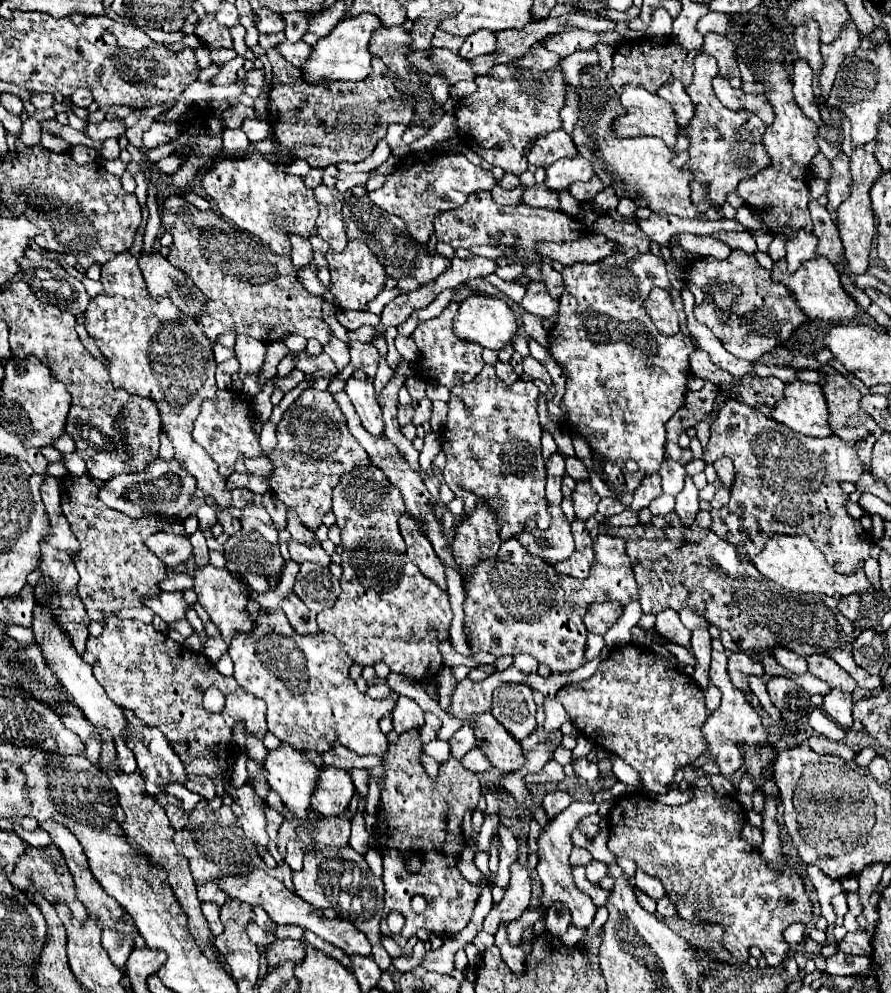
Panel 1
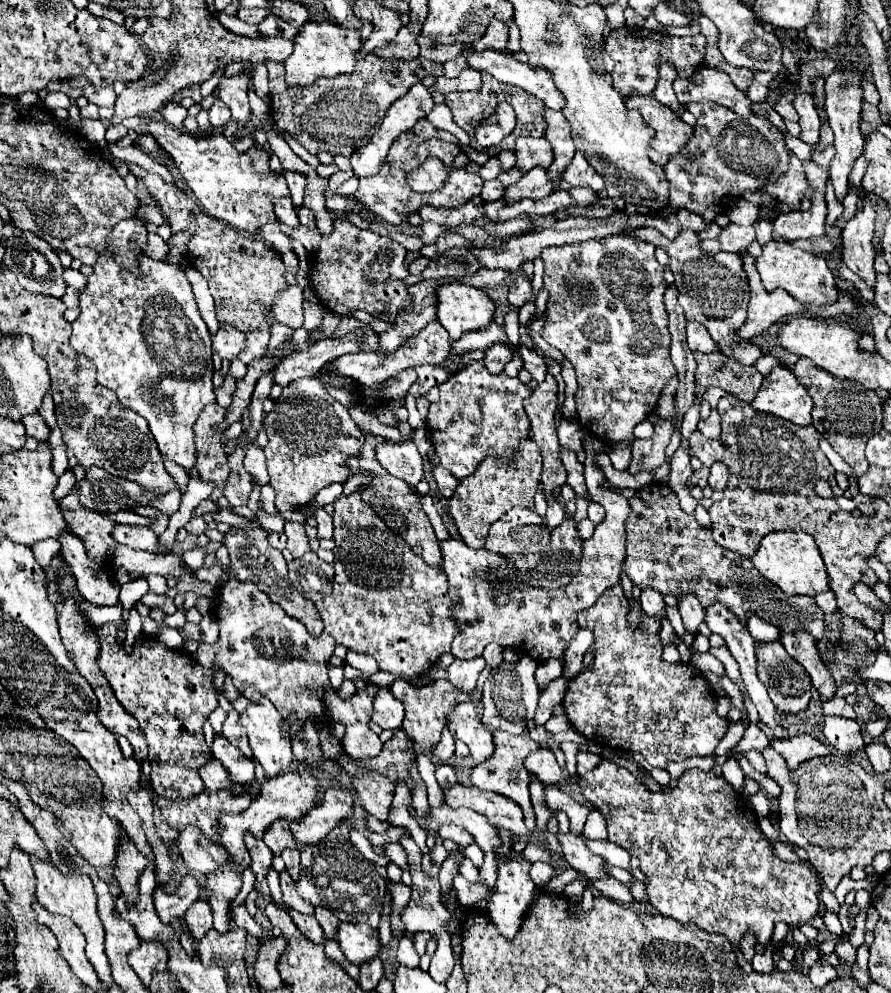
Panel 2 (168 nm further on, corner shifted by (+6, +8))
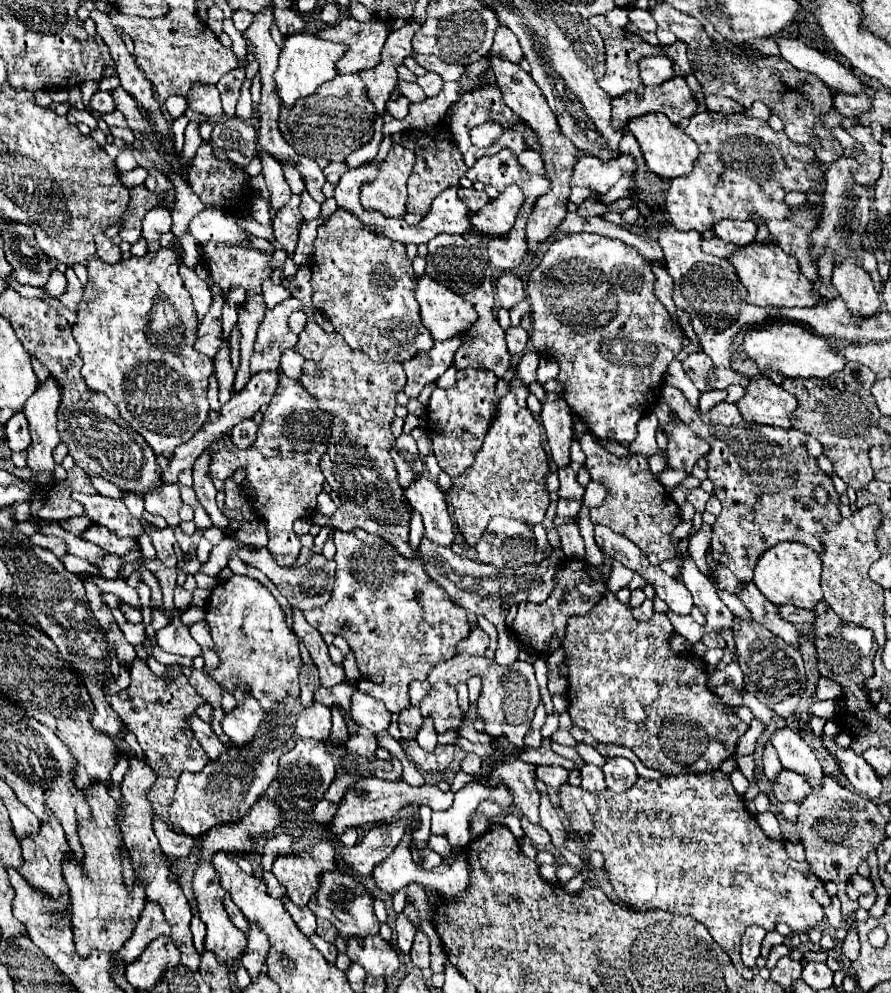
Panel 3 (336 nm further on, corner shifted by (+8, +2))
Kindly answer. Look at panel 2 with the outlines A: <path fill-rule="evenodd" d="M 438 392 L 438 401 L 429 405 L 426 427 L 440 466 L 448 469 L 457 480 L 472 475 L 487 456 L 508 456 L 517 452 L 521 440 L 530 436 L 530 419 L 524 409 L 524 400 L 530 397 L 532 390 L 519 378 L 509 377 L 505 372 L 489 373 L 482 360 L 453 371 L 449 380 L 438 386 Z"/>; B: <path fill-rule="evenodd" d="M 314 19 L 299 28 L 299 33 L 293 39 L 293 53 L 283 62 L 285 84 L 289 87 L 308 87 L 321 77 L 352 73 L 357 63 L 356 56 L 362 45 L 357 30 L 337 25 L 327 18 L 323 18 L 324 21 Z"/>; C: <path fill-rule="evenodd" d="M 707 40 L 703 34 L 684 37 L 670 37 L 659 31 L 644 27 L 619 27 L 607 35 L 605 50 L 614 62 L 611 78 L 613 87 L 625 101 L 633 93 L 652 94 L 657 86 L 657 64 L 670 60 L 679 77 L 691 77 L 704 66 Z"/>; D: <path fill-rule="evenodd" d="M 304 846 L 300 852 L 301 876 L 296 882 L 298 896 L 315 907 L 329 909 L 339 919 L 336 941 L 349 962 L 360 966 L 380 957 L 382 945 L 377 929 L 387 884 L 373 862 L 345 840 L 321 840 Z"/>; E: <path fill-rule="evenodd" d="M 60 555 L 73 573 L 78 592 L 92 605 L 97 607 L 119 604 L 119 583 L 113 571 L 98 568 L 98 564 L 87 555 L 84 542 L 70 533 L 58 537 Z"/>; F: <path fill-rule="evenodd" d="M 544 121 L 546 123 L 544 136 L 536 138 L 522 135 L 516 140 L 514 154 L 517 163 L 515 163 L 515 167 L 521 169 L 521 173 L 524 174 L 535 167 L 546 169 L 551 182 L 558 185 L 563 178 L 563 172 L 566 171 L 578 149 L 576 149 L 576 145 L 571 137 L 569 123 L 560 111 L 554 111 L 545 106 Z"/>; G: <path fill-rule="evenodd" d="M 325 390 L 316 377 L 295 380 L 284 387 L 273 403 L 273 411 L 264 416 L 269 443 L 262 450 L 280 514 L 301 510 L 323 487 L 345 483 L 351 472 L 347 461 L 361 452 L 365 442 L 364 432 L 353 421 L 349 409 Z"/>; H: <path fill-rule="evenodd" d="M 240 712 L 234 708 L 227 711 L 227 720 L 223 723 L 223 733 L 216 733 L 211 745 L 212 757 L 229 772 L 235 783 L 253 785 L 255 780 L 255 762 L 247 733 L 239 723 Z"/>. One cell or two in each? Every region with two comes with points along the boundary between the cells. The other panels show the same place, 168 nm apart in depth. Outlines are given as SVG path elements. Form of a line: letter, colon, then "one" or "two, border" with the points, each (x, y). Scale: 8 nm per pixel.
A: one
B: one
C: one
D: two, border (340, 922), (363, 921), (376, 930)
E: one
F: two, border (544, 136), (552, 151), (552, 160), (546, 169)
G: one
H: two, border (223, 733), (233, 745), (251, 759)

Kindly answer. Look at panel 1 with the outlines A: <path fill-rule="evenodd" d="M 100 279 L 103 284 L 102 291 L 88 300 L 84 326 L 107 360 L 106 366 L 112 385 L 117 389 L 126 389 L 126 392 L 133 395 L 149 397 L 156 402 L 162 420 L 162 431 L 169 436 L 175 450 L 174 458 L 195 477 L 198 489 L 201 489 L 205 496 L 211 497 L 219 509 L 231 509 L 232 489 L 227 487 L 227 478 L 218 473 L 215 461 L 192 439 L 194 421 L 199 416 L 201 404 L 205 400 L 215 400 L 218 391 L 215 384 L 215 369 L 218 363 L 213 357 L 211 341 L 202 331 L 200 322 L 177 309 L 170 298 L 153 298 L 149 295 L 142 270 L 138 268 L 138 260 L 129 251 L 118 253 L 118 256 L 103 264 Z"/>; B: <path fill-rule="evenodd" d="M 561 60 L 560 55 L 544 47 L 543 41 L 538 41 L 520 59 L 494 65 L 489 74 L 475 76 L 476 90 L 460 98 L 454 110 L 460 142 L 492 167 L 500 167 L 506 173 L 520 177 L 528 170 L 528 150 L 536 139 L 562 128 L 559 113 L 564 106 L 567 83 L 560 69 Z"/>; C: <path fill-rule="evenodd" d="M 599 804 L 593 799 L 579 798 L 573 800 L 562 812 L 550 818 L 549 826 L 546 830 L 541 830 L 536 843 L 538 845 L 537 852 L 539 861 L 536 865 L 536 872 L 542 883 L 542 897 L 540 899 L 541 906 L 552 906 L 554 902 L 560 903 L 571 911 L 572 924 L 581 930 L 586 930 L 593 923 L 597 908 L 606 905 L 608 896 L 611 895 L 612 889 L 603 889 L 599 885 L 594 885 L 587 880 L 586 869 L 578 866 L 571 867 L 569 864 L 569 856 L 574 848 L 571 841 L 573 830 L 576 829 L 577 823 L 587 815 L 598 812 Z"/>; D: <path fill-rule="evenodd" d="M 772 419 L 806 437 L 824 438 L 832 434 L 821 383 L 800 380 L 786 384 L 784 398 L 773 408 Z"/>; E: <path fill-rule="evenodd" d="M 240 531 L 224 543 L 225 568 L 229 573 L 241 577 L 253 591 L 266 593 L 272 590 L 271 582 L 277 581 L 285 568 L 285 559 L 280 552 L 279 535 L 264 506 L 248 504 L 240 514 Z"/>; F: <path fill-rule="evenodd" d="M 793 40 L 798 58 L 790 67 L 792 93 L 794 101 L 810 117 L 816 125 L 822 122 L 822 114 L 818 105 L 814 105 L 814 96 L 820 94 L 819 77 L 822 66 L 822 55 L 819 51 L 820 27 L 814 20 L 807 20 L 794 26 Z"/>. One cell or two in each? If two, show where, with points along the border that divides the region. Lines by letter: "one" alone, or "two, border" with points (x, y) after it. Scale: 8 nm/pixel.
A: one
B: one
C: two, border (572, 867), (574, 884), (598, 907)
D: one
E: one
F: two, border (798, 57), (800, 56), (804, 59), (812, 69), (812, 91), (815, 94)

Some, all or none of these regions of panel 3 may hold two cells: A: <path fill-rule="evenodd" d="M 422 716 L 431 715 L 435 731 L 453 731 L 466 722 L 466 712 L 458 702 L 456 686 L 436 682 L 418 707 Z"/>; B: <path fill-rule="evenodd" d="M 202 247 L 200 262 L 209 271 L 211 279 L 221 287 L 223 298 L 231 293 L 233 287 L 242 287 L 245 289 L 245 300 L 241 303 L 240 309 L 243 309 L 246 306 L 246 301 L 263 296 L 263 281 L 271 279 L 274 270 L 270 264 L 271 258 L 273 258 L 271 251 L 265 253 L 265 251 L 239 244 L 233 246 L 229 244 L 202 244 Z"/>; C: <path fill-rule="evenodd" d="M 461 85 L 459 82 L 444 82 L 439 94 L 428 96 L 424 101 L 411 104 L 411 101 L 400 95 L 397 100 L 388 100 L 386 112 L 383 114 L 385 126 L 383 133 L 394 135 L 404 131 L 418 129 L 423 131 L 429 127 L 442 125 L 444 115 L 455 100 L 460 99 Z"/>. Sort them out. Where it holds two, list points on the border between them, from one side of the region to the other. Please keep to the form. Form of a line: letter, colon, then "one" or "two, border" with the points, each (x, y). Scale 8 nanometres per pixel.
A: one
B: one
C: two, border (412, 104), (408, 108), (406, 115), (400, 119), (395, 118), (390, 113), (385, 113)

